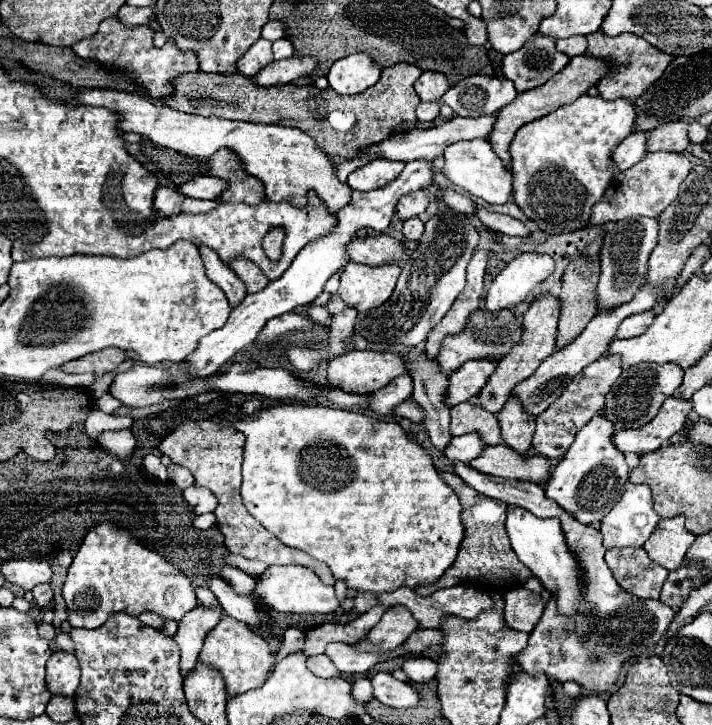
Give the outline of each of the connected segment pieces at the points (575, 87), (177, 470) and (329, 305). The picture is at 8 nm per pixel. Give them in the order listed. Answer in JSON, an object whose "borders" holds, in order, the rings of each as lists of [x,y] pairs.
{"borders":[[[[587,54],[585,56],[573,56],[569,60],[569,64],[561,72],[557,72],[551,80],[547,80],[543,86],[517,94],[517,98],[511,104],[507,104],[505,108],[501,108],[497,112],[497,122],[493,126],[493,132],[489,134],[489,144],[493,146],[495,154],[501,158],[503,166],[511,168],[509,146],[511,146],[511,140],[515,138],[515,134],[517,134],[517,128],[521,128],[523,124],[529,124],[533,120],[539,120],[541,116],[547,116],[551,112],[555,112],[559,106],[563,106],[567,102],[577,100],[581,94],[587,92],[589,86],[593,86],[605,74],[605,70],[607,70],[607,64],[603,60],[591,58]]],[[[169,464],[167,466],[167,474],[169,474],[169,482],[173,482],[177,488],[187,488],[193,484],[193,474],[177,464]]],[[[333,294],[333,296],[331,296],[331,300],[323,304],[323,308],[327,308],[329,316],[335,316],[335,314],[339,314],[339,312],[347,310],[347,304],[345,304],[337,294]]]]}

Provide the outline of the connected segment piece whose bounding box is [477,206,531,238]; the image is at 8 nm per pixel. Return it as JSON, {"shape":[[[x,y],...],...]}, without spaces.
{"shape":[[[477,208],[477,218],[493,232],[497,234],[505,234],[505,236],[531,236],[531,230],[527,228],[525,222],[517,220],[517,218],[511,218],[511,216],[505,216],[505,214],[495,214],[495,212],[489,212],[485,208]]]}

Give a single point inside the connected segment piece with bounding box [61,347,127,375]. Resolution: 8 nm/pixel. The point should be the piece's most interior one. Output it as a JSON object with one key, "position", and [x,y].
{"position":[100,362]}

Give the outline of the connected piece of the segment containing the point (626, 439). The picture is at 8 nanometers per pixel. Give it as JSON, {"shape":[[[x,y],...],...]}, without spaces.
{"shape":[[[671,396],[665,400],[661,406],[661,412],[645,426],[641,428],[629,428],[613,434],[613,444],[621,448],[621,452],[635,452],[635,454],[645,454],[661,448],[663,444],[669,442],[673,434],[677,434],[685,424],[687,416],[693,408],[691,400],[675,398]]]}

